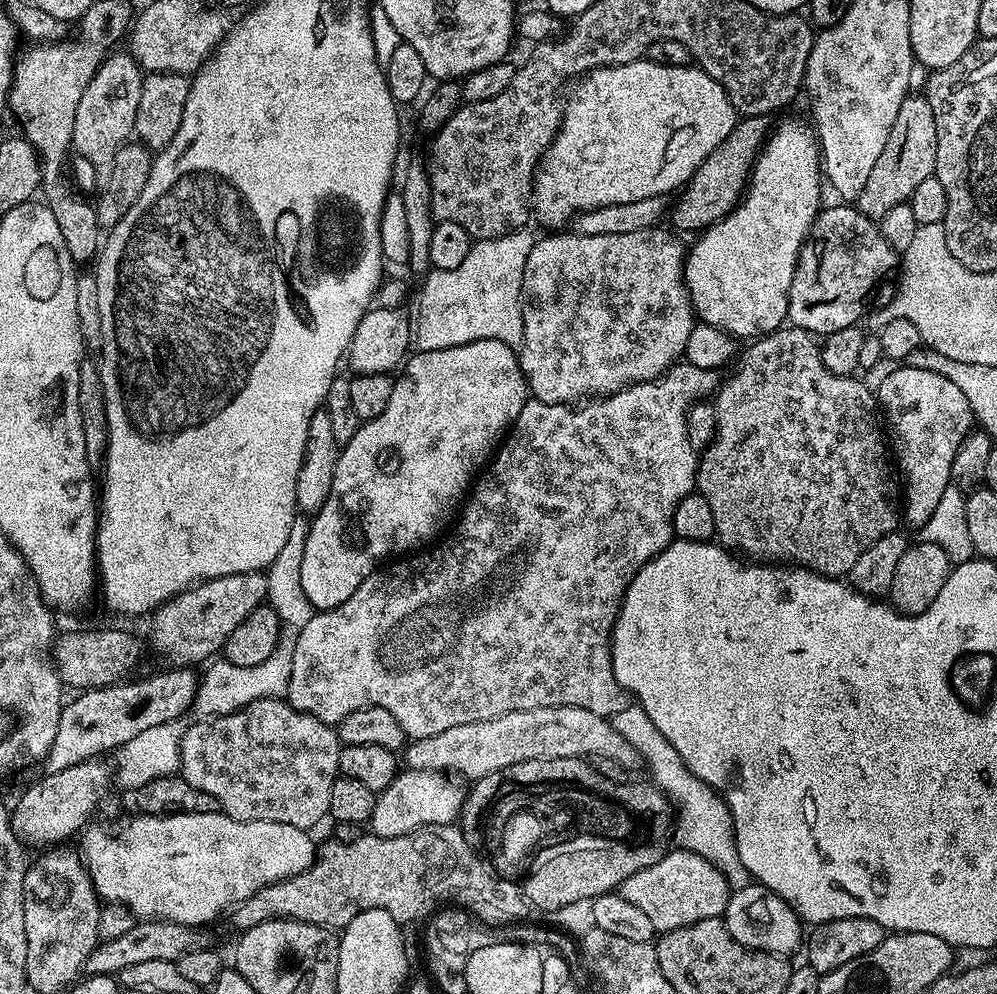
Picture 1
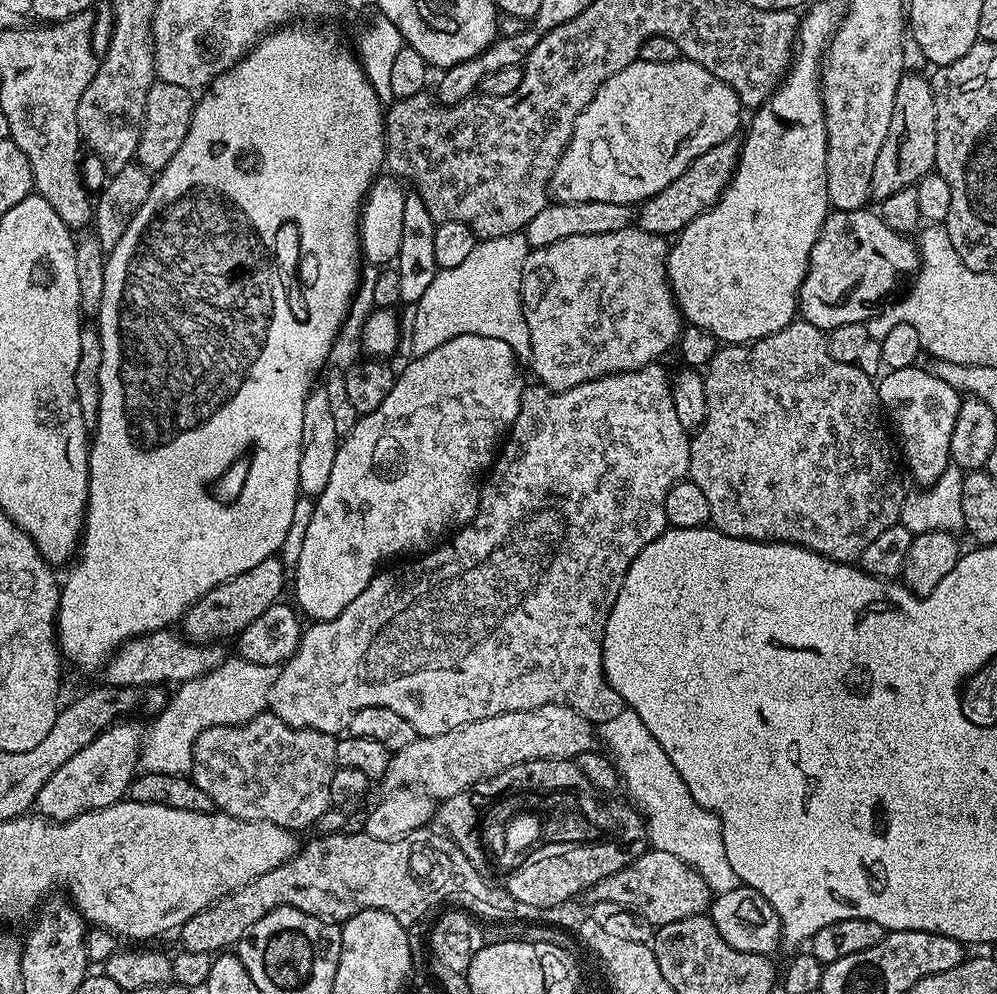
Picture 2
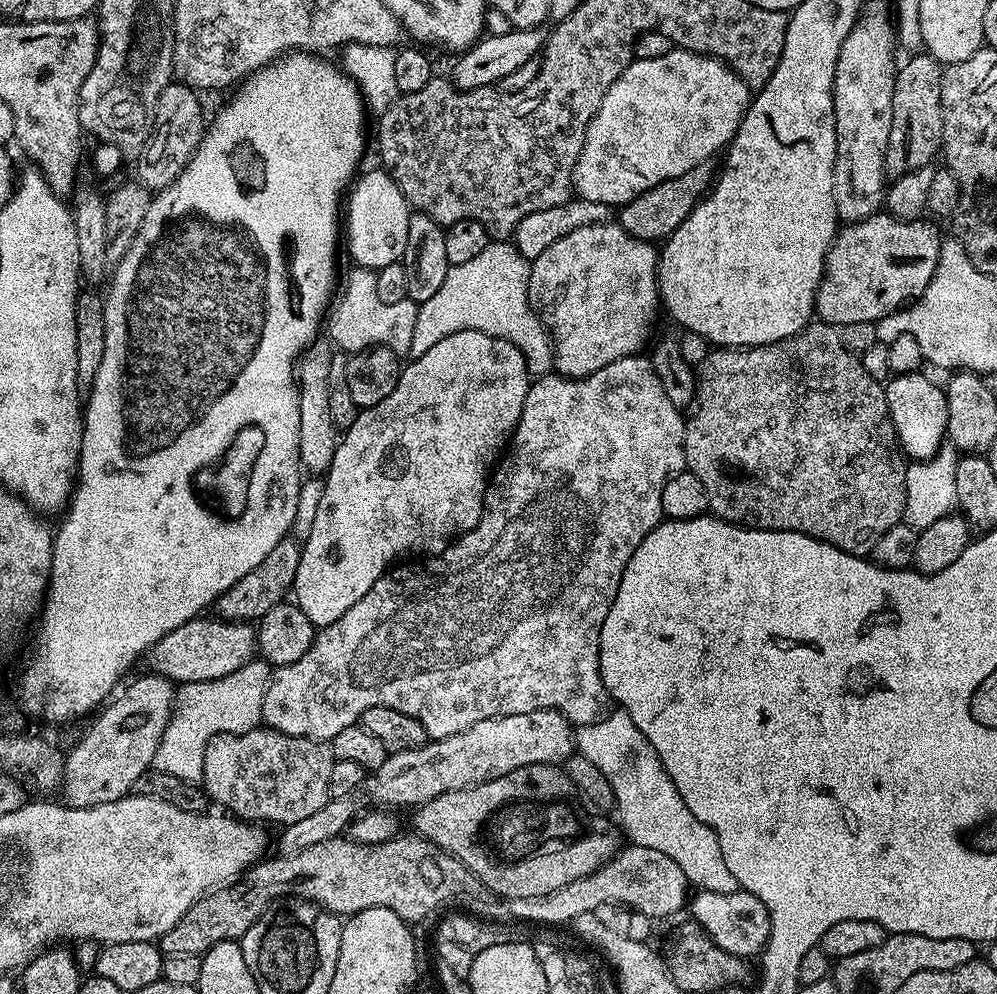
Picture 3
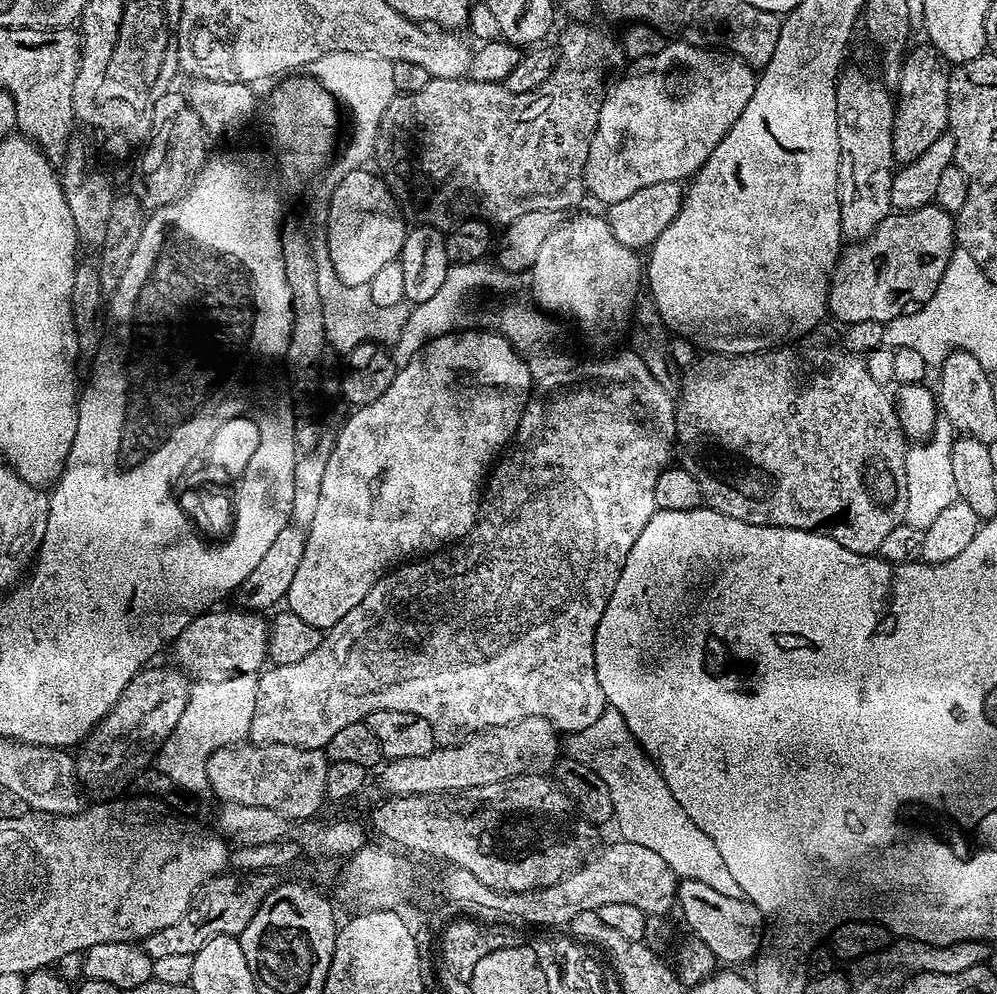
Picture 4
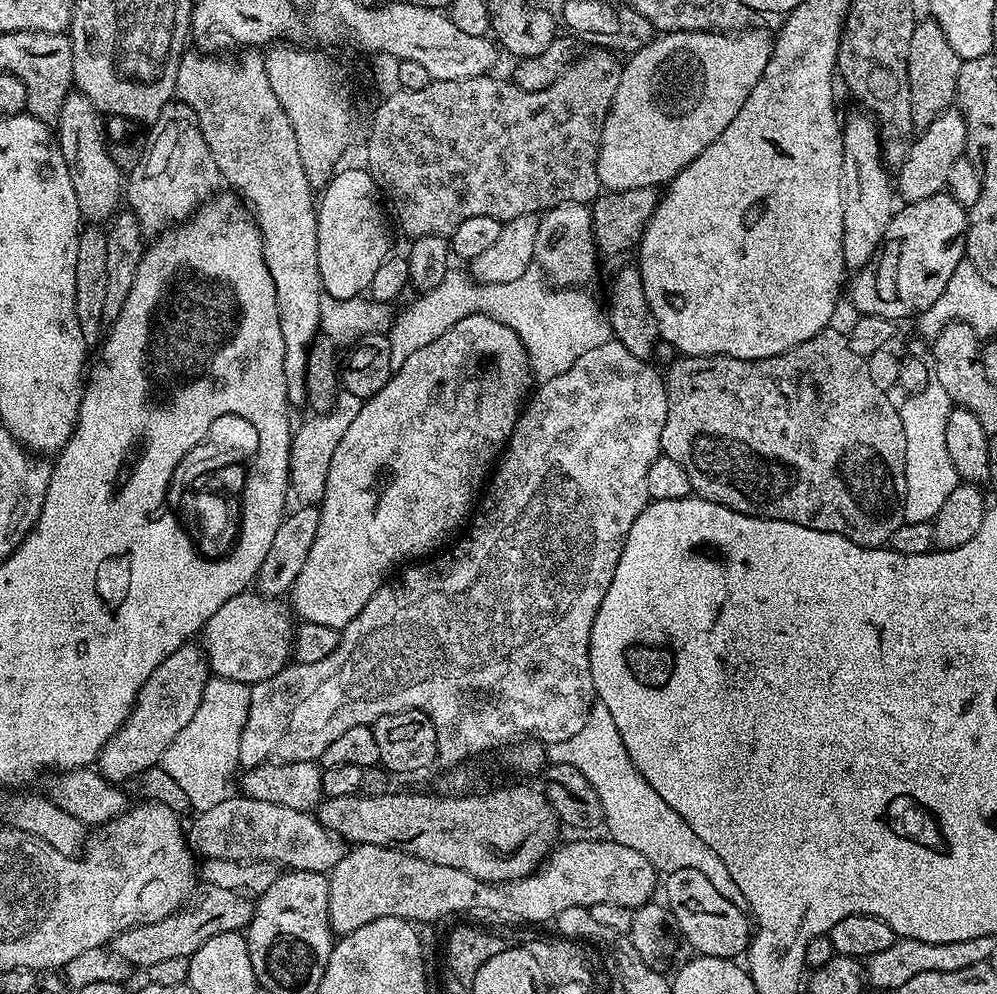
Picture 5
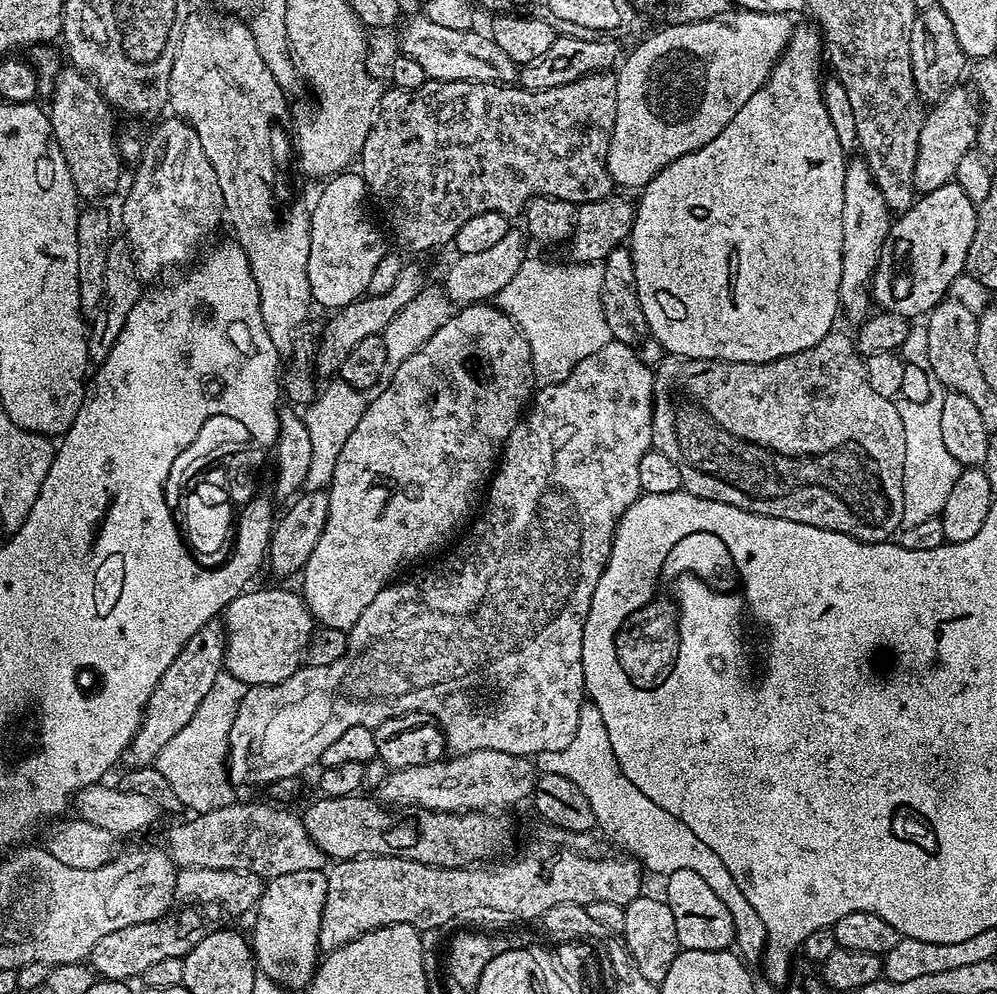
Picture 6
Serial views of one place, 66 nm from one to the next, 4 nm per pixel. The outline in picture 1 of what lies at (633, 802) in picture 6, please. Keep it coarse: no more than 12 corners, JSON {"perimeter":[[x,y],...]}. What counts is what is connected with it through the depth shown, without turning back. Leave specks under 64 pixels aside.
{"perimeter":[[630,702],[611,717],[680,815],[683,847],[749,883],[724,797]]}

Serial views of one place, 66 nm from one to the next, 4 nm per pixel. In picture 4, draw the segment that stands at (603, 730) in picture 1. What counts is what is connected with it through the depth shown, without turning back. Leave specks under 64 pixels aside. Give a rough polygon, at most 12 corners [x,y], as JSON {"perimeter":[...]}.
{"perimeter":[[546,718],[473,732],[387,761],[388,796],[464,794],[551,773],[562,740]]}

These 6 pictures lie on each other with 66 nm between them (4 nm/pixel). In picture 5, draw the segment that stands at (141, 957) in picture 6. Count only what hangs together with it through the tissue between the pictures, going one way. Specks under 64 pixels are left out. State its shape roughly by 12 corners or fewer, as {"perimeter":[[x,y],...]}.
{"perimeter":[[201,883],[176,911],[110,941],[133,969],[247,929],[247,895]]}

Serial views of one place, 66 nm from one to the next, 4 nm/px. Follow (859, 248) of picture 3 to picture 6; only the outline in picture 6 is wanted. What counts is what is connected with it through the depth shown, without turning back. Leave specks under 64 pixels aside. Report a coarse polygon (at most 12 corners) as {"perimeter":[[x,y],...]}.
{"perimeter":[[950,183],[892,221],[872,298],[928,313],[964,272],[978,205]]}

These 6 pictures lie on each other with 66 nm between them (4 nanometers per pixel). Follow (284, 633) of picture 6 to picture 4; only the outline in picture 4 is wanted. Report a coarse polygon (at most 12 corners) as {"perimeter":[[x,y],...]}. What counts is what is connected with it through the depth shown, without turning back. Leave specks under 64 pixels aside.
{"perimeter":[[239,607],[209,610],[174,641],[193,681],[256,674],[269,621]]}

